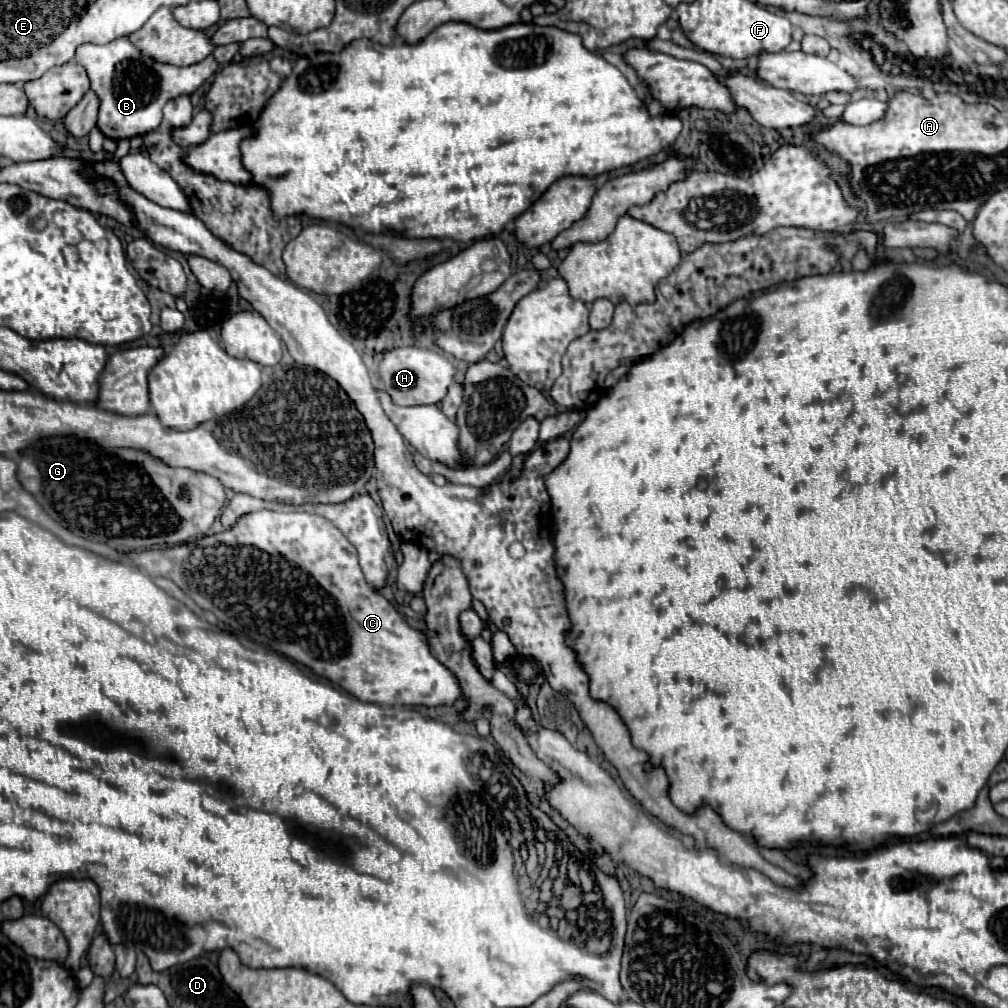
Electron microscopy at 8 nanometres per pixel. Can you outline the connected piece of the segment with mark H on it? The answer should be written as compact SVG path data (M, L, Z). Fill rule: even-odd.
M401 347L385 353L379 365L379 377L383 381L383 389L397 405L439 405L453 383L455 367L445 355L433 349Z

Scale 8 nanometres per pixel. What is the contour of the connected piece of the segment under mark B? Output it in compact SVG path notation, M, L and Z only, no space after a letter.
M119 37L107 45L81 45L77 47L75 61L87 69L91 89L99 99L97 129L113 141L131 139L157 129L163 119L165 103L179 95L191 95L219 67L213 55L183 69L169 63L159 63L143 55L127 37Z

